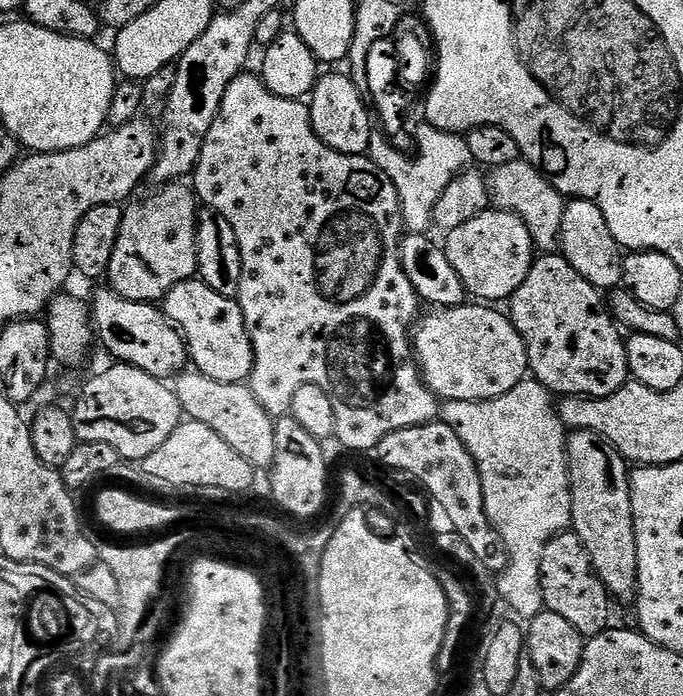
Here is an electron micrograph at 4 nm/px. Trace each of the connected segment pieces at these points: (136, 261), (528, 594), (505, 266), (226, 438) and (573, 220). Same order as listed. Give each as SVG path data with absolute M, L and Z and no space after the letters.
M180 182L165 184L153 196L124 208L118 242L114 242L114 258L110 258L106 277L112 291L122 298L160 302L171 288L197 275L198 197L191 187L184 186Z
M525 378L521 384L514 386L514 390L510 390L493 400L445 400L439 405L438 416L443 423L450 426L450 430L454 430L454 434L458 434L458 438L462 438L462 442L466 446L466 450L470 450L470 454L476 463L478 474L482 478L482 498L486 502L486 514L490 518L490 522L496 527L496 532L504 544L504 552L508 556L507 565L501 568L495 577L495 580L497 579L496 588L500 591L500 596L504 599L505 606L509 608L505 609L513 617L519 618L521 621L533 620L540 612L545 611L544 599L542 598L542 574L540 573L542 550L546 550L548 543L558 533L569 531L572 522L572 487L568 481L566 429L563 422L560 421L557 401L554 399L553 393L549 392L543 384L539 384L534 378Z
M489 210L478 214L478 218L470 218L466 226L458 226L447 233L442 247L450 258L450 266L458 270L458 278L462 278L465 293L480 302L507 301L526 282L526 274L530 274L534 259L534 245L530 238L530 230L522 218L513 212Z
M185 370L175 377L174 391L183 415L189 421L210 426L210 430L219 434L222 442L226 442L226 446L230 446L230 450L238 450L238 454L242 454L242 458L246 458L246 462L250 462L253 469L271 469L272 459L274 458L276 420L264 409L262 402L258 402L258 398L254 398L254 394L247 383L214 382L214 378L206 378L198 371Z
M572 198L565 203L558 248L566 262L595 288L615 290L623 285L625 253L614 234L610 234L610 226L606 226L606 218L594 202Z

